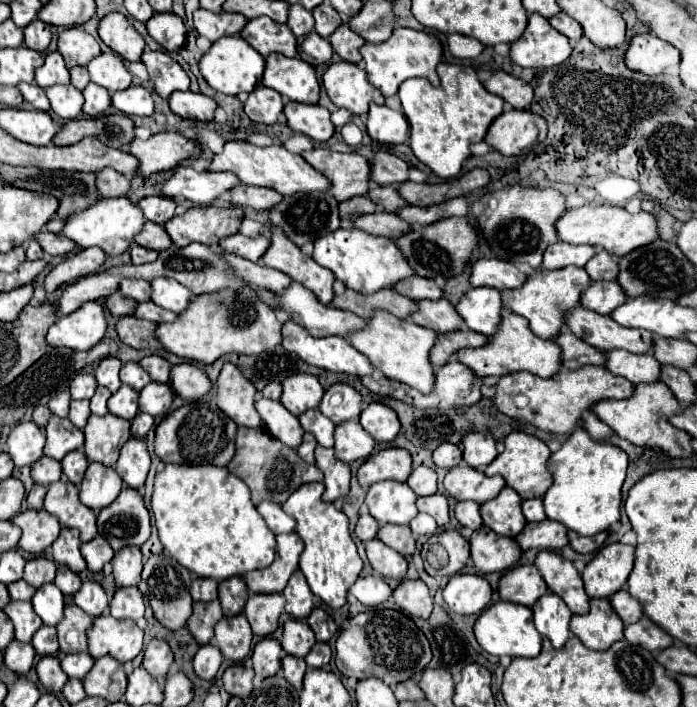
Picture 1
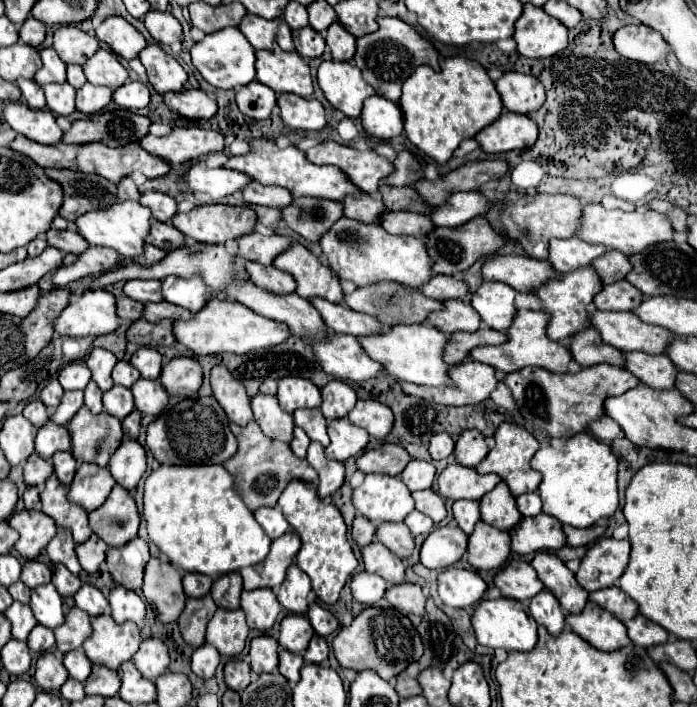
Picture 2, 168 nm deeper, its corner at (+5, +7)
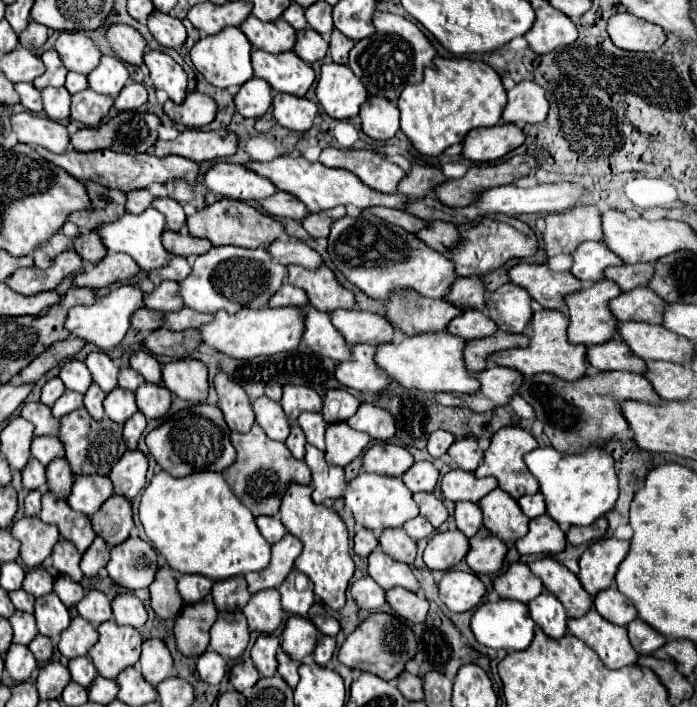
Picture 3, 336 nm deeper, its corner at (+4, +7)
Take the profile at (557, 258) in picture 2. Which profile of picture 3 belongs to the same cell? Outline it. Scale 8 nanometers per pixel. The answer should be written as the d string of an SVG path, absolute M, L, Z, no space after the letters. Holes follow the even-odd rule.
M584 242L570 256L574 260L570 272L582 282L596 282L604 278L606 266L622 264L622 260L602 242Z

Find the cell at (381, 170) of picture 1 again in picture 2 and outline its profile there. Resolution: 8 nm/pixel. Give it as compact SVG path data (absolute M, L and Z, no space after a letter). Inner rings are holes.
M399 152L397 160L393 164L395 164L395 172L383 180L385 184L389 184L389 186L413 186L415 182L423 180L423 168L409 152Z

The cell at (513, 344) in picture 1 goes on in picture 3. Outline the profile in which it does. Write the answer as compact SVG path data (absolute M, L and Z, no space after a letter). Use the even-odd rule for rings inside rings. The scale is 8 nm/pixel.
M560 310L534 312L530 320L530 330L528 330L530 344L526 348L500 350L496 354L490 354L488 360L498 366L514 368L522 372L524 376L534 376L538 372L550 372L564 380L578 380L586 372L586 346L570 344L566 338L566 328L568 328L568 318Z

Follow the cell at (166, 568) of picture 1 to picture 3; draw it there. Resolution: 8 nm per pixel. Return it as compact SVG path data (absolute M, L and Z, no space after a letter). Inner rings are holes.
M164 564L164 566L158 568L156 578L150 584L150 596L152 596L150 606L164 620L176 618L180 614L180 610L182 610L184 600L182 600L182 596L178 592L176 584L178 582L172 576L172 568L168 564Z

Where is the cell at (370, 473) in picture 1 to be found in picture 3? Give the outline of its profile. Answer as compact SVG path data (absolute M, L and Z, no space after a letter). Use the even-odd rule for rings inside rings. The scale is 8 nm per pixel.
M376 444L366 450L362 470L386 476L402 476L414 464L412 454L396 444Z

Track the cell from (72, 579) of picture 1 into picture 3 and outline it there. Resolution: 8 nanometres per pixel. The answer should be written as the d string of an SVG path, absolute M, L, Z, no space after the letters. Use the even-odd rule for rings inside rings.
M60 574L54 580L54 592L60 596L60 600L66 606L74 606L78 604L78 600L84 598L84 588L78 582L74 582L70 576L64 576L64 574Z

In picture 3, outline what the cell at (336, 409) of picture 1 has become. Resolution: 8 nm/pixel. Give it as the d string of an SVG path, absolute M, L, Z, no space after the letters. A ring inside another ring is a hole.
M328 390L324 396L324 408L322 416L328 424L332 422L346 422L360 406L360 400L356 400L346 390Z

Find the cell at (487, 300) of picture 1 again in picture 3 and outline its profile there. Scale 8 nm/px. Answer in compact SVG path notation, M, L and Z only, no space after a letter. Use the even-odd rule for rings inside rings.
M508 282L488 298L488 316L498 324L500 330L520 334L532 318L530 300L532 298L524 288Z

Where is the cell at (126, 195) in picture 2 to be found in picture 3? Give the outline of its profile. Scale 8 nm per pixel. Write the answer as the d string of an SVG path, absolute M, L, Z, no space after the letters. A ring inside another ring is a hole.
M148 190L126 192L126 210L132 212L132 214L140 214L150 206L152 200L154 200L154 196Z

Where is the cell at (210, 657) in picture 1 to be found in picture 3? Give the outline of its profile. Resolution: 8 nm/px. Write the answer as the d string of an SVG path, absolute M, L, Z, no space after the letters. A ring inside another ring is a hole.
M208 648L204 654L198 656L196 668L198 668L200 678L206 684L218 684L224 678L226 662L224 662L224 658L220 654L216 654L216 652L212 652L212 648Z

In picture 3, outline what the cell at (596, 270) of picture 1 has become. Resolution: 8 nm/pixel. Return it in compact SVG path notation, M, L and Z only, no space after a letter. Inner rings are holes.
M622 264L622 266L610 266L604 270L604 276L614 280L624 292L636 286L646 286L646 282L652 278L654 266L652 264Z

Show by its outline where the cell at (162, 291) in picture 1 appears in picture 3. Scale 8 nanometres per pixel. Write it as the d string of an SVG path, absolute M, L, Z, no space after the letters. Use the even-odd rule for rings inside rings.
M218 246L196 258L190 276L180 280L178 288L184 304L196 312L214 314L218 310L226 310L230 314L236 314L244 306L264 308L272 292L280 288L286 274L286 266L272 260L272 256L268 256L264 248L250 250L240 246Z

